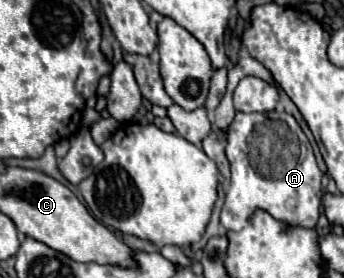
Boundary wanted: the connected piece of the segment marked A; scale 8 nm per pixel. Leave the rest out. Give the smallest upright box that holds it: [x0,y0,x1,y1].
[220,110,322,232]

